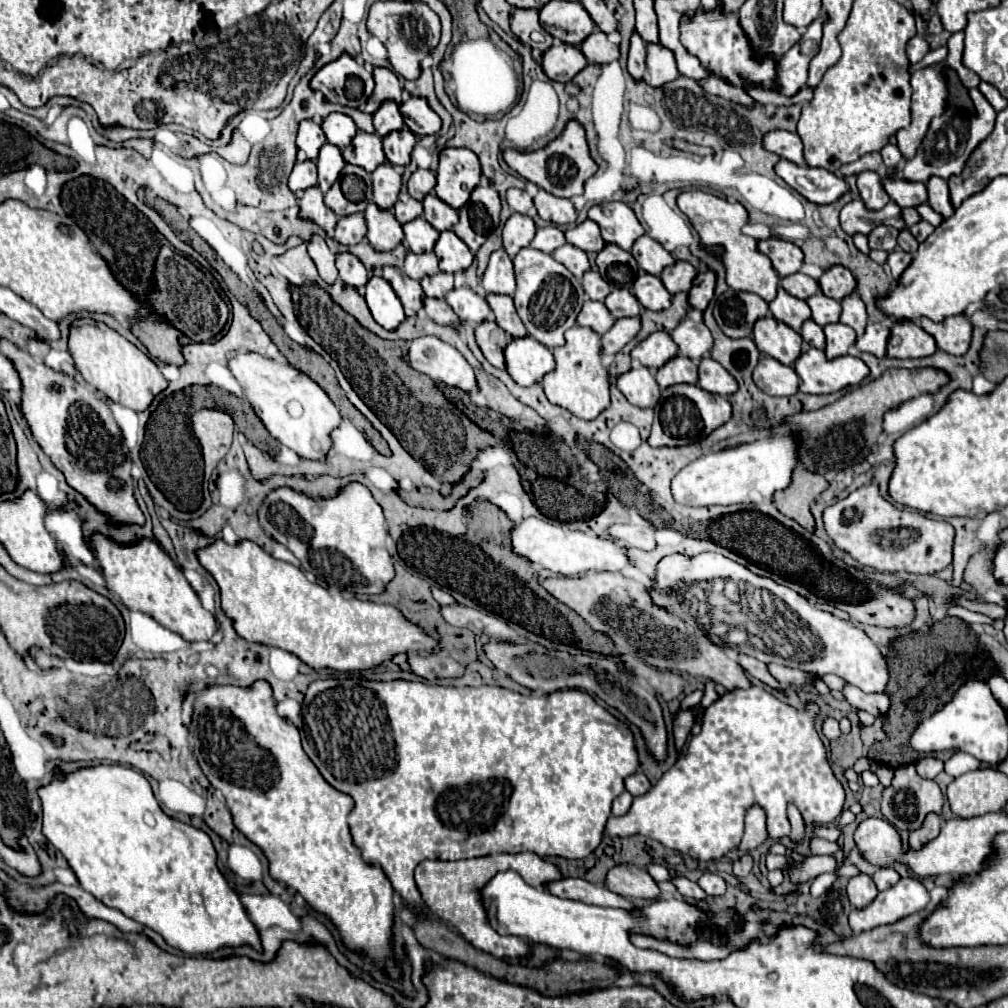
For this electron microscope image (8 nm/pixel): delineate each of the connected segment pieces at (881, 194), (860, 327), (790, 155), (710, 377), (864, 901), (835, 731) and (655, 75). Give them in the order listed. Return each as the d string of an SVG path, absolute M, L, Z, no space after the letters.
M865 170L857 176L857 188L869 210L881 210L889 202L889 194L883 188L881 174Z
M853 294L851 298L843 298L841 306L843 306L841 322L851 326L861 336L865 332L865 324L867 324L867 318L869 318L863 300L857 294Z
M775 130L775 132L767 134L767 138L763 140L763 146L769 152L779 154L781 158L787 158L799 166L807 166L805 158L803 158L803 142L797 134L791 134L785 130Z
M703 358L699 364L699 386L719 396L731 396L739 390L737 380L719 362L711 358Z
M859 874L859 876L851 878L849 884L847 884L847 896L849 896L849 902L857 910L867 908L875 900L875 896L877 896L877 888L875 888L871 876Z
M833 718L825 720L825 724L823 724L823 734L825 734L829 740L837 740L837 738L841 736L839 722L837 722L837 720L833 720Z
M655 44L647 46L647 78L645 82L653 88L663 88L665 84L679 78L675 58L671 50Z

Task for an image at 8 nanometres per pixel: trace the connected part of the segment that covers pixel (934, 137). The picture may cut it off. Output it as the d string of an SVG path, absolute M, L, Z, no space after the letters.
M971 88L969 96L973 100L977 116L965 114L963 110L953 108L953 106L947 108L941 116L937 116L929 124L929 130L927 130L925 138L921 140L921 146L917 148L917 154L913 156L913 160L905 160L905 166L903 166L903 178L905 180L909 180L909 182L927 182L931 176L939 176L939 178L947 180L949 176L959 174L959 170L963 170L963 164L967 162L967 158L975 150L975 146L991 134L997 112L979 94L977 88Z

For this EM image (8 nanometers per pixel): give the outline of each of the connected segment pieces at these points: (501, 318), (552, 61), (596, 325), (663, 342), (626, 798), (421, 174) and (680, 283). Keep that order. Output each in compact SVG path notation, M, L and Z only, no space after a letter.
M487 294L487 302L495 314L497 324L511 336L511 338L523 338L527 336L527 330L521 322L521 318L515 312L513 298L503 294Z
M555 42L543 54L543 72L555 82L569 82L587 66L583 52L571 44Z
M587 300L583 304L583 310L581 310L579 318L577 318L577 324L593 328L597 334L605 334L615 324L615 318L613 318L613 314L607 310L607 306L603 302Z
M655 332L631 352L631 358L639 360L647 368L657 370L663 364L667 364L671 358L675 358L677 350L679 348L675 346L675 342L667 332Z
M623 792L621 796L617 796L613 800L613 814L615 816L625 816L629 812L631 804L633 804L633 796L629 792Z
M419 168L419 170L413 172L413 176L409 178L407 188L409 188L409 194L411 194L415 200L421 202L429 192L433 192L435 184L437 184L435 174L433 174L431 170L421 170L421 168Z
M675 262L673 266L667 266L667 270L663 270L661 280L671 294L677 294L677 292L689 292L695 276L697 270L689 262Z

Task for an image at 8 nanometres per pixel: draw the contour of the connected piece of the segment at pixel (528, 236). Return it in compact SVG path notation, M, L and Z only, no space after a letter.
M511 214L503 226L503 248L513 258L521 248L529 246L535 236L535 224L529 216Z

